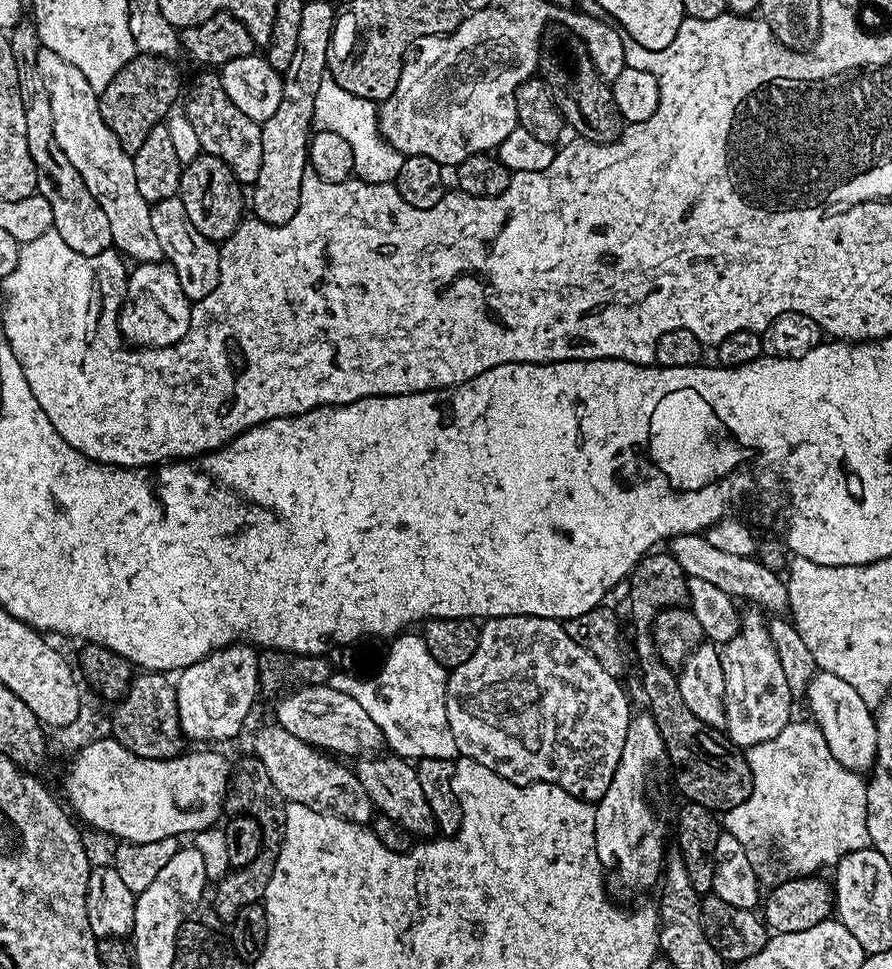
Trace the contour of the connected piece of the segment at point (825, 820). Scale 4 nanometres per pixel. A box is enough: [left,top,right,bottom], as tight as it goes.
[722,719,869,874]

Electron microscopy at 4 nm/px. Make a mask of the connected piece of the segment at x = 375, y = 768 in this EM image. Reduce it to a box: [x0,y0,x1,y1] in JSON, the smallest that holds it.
[354,754,437,838]

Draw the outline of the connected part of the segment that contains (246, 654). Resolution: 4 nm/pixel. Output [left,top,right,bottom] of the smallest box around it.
[175,644,258,740]

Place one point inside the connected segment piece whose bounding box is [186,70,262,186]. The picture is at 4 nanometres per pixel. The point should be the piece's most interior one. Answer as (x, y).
(223, 131)

